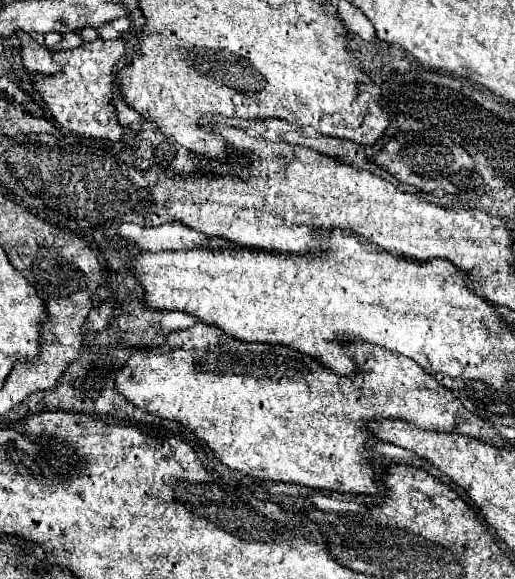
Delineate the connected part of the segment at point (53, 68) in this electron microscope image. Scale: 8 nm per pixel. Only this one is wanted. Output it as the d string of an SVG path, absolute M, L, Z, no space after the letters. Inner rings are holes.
M16 31L22 43L22 61L30 73L56 73L60 67L52 61L52 55L46 47L38 45L28 33Z

